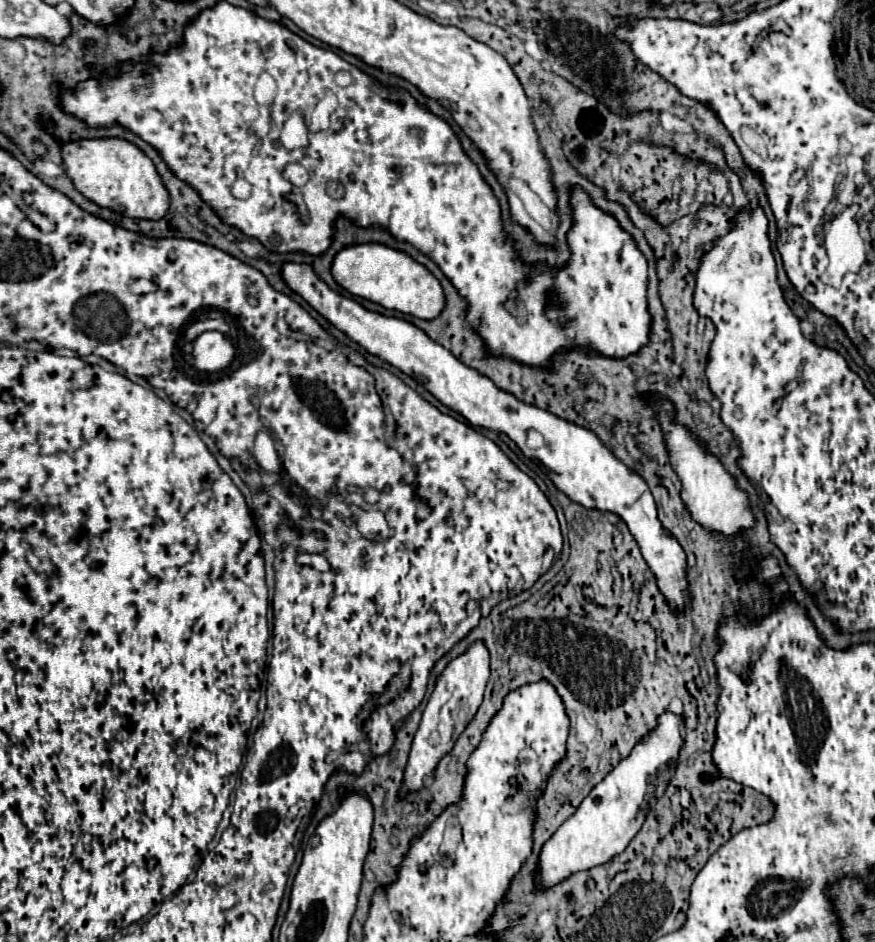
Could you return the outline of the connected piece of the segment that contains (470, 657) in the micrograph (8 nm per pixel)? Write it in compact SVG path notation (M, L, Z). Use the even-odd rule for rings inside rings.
M476 640L464 654L456 656L448 666L440 672L436 678L436 686L432 690L432 696L422 712L420 726L414 734L410 760L404 772L404 786L402 794L408 794L410 790L420 790L424 786L426 776L434 776L434 766L438 764L438 758L446 754L446 750L452 750L452 744L462 734L470 718L476 714L478 706L482 704L482 694L486 688L490 676L490 654L482 640Z

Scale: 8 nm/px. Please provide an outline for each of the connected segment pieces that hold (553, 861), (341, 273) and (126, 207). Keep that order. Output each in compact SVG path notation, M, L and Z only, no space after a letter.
M670 710L662 712L656 720L654 730L650 730L632 752L620 760L620 764L606 774L606 778L594 786L594 790L584 798L574 816L570 816L556 834L544 844L540 854L538 888L550 888L574 872L588 870L608 862L620 854L630 840L640 832L648 810L658 802L670 784L678 764L678 752L684 744L682 738L684 716Z
M358 244L344 248L334 258L332 276L342 288L346 288L354 296L376 302L390 310L412 314L416 318L436 318L444 306L440 282L408 254L392 250L384 244Z
M120 138L80 140L62 146L64 170L76 190L102 208L110 208L128 218L160 220L170 206L168 190L164 188L154 162L134 144Z

